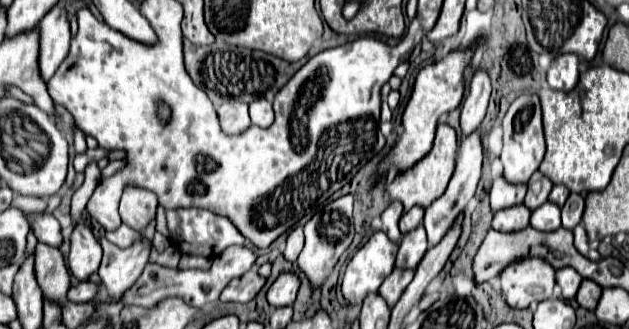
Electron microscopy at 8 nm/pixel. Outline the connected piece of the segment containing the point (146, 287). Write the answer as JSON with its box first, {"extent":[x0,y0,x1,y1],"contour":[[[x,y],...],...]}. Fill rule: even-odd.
{"extent":[123,247,257,309],"contour":[[[229,247],[225,249],[219,257],[213,259],[213,265],[209,271],[199,271],[199,269],[169,269],[169,267],[161,267],[157,263],[147,263],[143,275],[137,279],[137,283],[123,295],[125,305],[141,305],[141,307],[153,307],[157,305],[161,299],[165,297],[181,297],[185,299],[189,305],[195,305],[199,309],[203,309],[207,303],[213,303],[219,299],[219,291],[233,279],[233,277],[241,277],[243,273],[247,273],[257,261],[257,255],[247,249],[247,247]]]}

